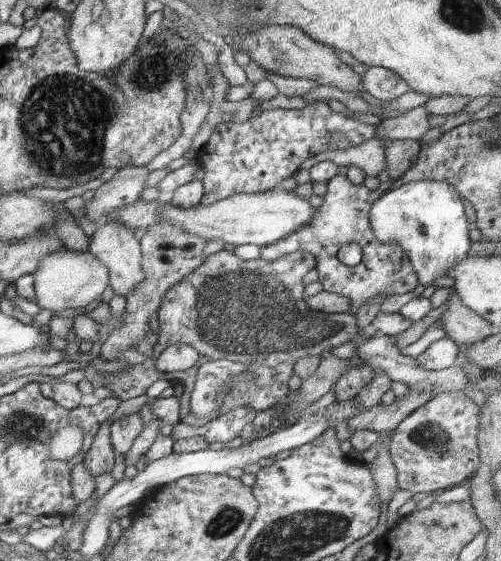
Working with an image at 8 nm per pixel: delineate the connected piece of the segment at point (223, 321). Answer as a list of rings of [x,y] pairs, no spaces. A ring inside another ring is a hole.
[[[218,250],[209,254],[205,261],[195,271],[177,285],[171,286],[159,304],[157,310],[157,323],[159,323],[159,335],[153,343],[153,356],[146,357],[143,362],[135,365],[129,364],[129,367],[123,367],[121,373],[108,373],[102,379],[102,385],[111,390],[112,397],[119,401],[127,401],[139,397],[147,392],[149,387],[157,380],[177,381],[184,387],[187,385],[189,390],[193,390],[193,383],[196,382],[197,369],[207,363],[207,361],[229,360],[237,363],[253,362],[267,365],[275,374],[273,381],[267,391],[267,408],[271,408],[275,403],[280,403],[286,394],[290,391],[288,380],[294,371],[293,365],[300,358],[319,355],[324,357],[334,351],[339,345],[353,341],[353,338],[359,339],[360,330],[357,327],[357,317],[351,312],[345,313],[325,313],[312,310],[303,299],[303,276],[311,269],[315,268],[315,256],[301,250],[297,250],[285,257],[275,261],[265,261],[261,258],[255,260],[244,260],[237,257],[233,252],[227,250]],[[175,343],[185,343],[191,345],[199,352],[199,361],[197,367],[191,371],[177,371],[177,373],[162,373],[155,369],[154,360],[167,349],[169,345]]]

